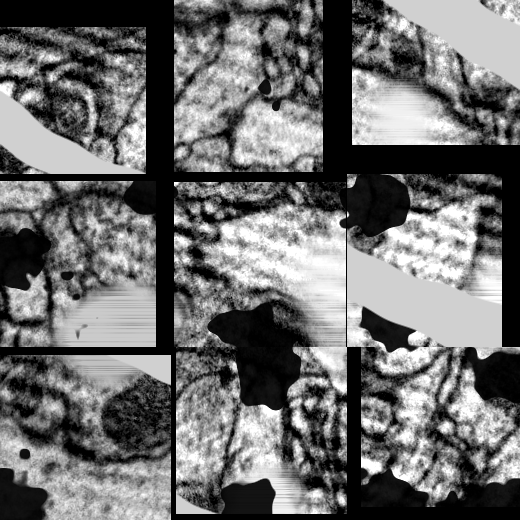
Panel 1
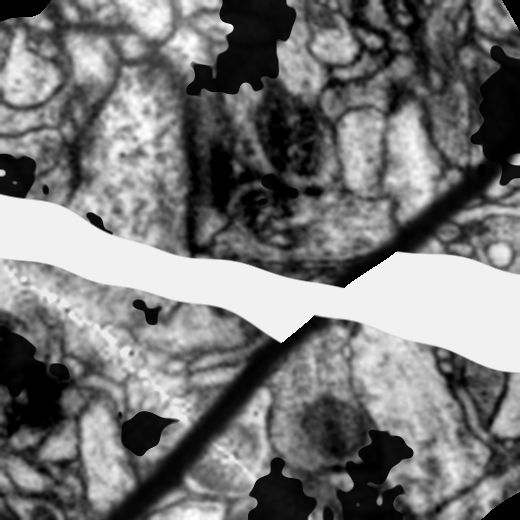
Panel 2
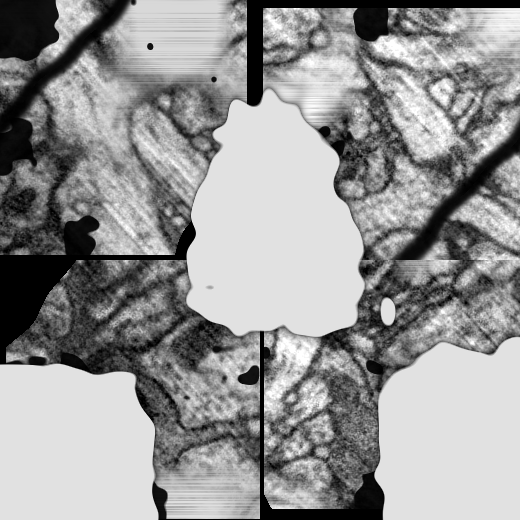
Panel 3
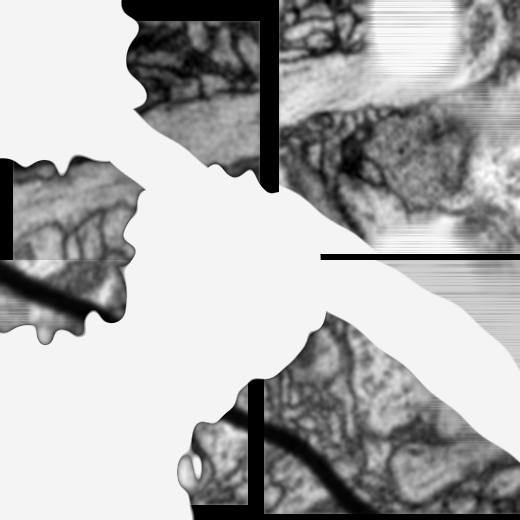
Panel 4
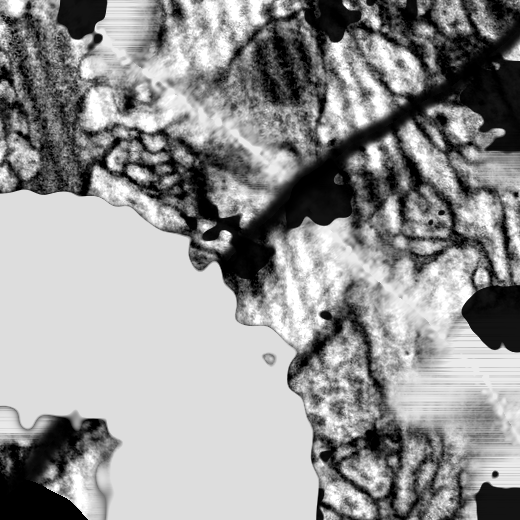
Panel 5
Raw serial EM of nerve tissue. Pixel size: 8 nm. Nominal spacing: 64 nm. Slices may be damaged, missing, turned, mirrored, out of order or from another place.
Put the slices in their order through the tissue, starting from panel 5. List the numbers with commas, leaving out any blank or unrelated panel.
5, 1, 3, 2, 4

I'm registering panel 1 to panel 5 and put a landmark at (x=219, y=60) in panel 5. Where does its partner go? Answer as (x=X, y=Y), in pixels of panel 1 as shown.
(x=262, y=273)

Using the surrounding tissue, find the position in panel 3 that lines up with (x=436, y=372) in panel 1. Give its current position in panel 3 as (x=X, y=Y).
(x=274, y=72)

